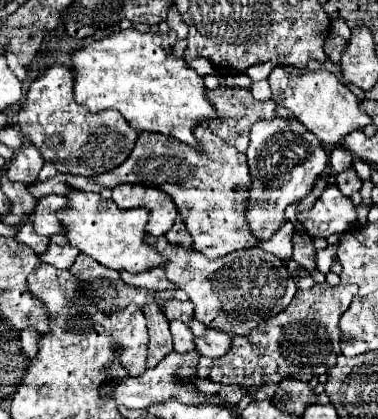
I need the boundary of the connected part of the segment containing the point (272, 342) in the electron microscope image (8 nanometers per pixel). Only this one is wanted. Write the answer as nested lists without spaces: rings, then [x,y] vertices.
[[[314,285],[308,291],[298,291],[292,303],[282,309],[276,317],[270,317],[246,337],[234,337],[232,347],[226,355],[214,361],[210,369],[210,379],[222,385],[270,385],[278,383],[282,377],[292,375],[300,381],[310,381],[312,375],[326,373],[340,353],[340,333],[338,319],[348,309],[358,285]]]

